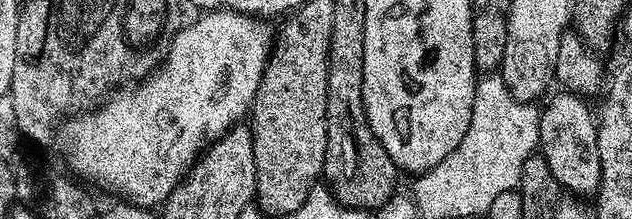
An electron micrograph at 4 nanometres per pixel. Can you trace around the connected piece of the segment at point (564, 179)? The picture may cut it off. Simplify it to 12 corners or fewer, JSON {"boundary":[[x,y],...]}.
{"boundary":[[558,92],[539,115],[540,155],[566,191],[601,183],[588,101]]}

